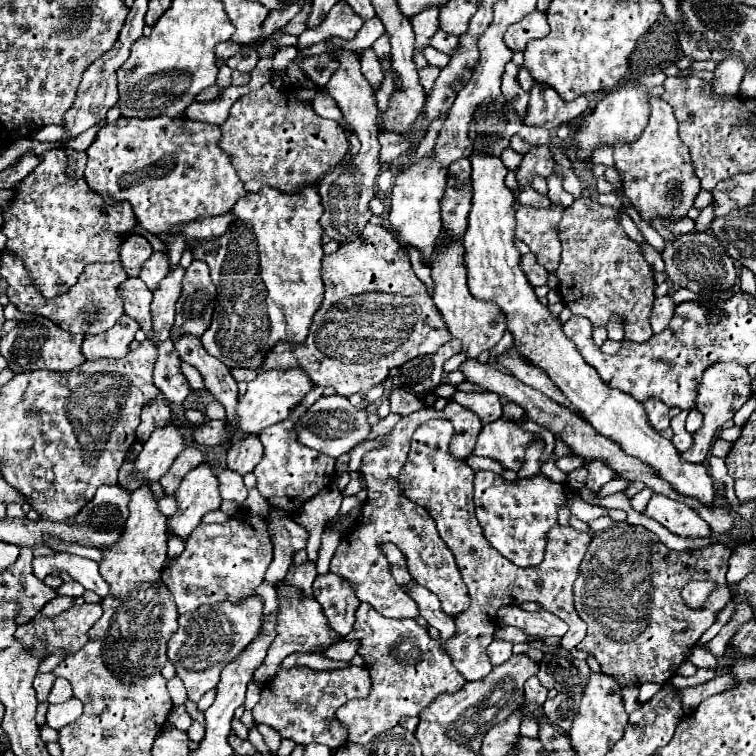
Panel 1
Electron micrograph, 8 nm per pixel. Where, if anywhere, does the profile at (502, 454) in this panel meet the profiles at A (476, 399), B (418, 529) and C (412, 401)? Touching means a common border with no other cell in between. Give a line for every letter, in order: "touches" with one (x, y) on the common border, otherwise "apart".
A: touches (493, 420)
B: touches (476, 440)
C: apart

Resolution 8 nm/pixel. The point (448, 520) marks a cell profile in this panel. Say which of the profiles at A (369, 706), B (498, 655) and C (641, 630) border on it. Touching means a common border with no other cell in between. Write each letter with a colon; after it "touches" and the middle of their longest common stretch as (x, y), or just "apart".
A: touches (453, 664)
B: touches (487, 654)
C: touches (573, 594)

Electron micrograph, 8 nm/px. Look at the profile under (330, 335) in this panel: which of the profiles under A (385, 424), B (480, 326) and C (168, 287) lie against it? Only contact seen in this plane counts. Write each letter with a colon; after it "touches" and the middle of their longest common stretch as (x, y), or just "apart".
A: apart
B: touches (441, 315)
C: apart

